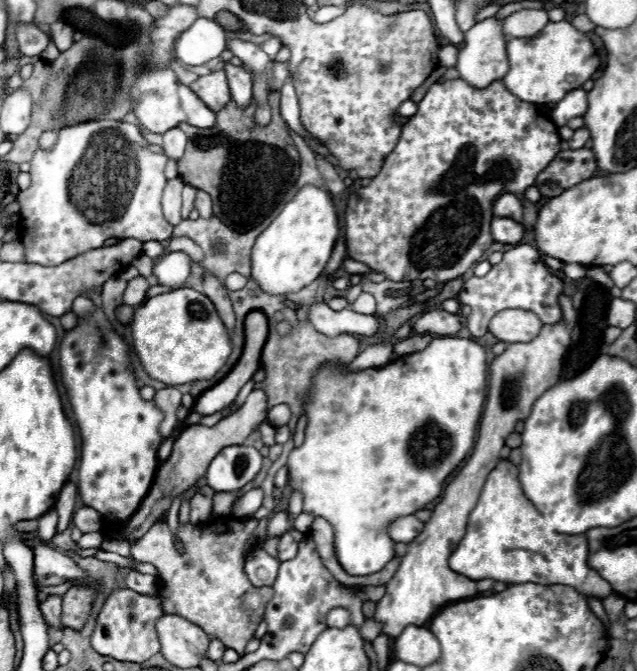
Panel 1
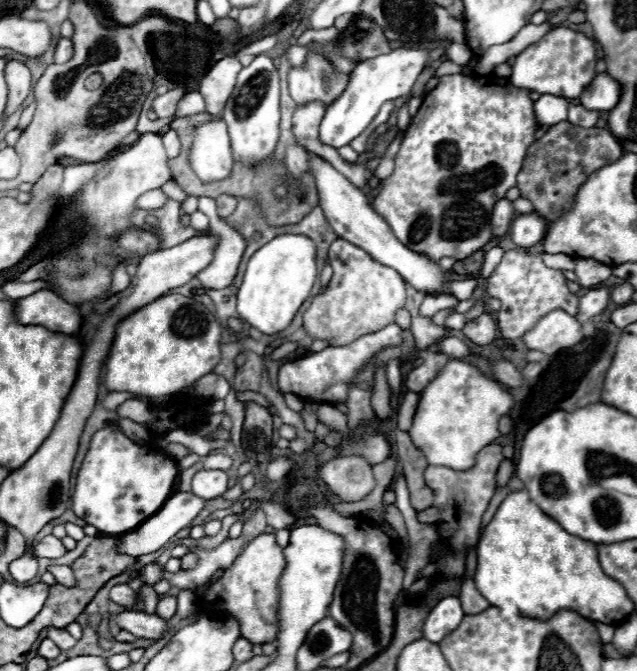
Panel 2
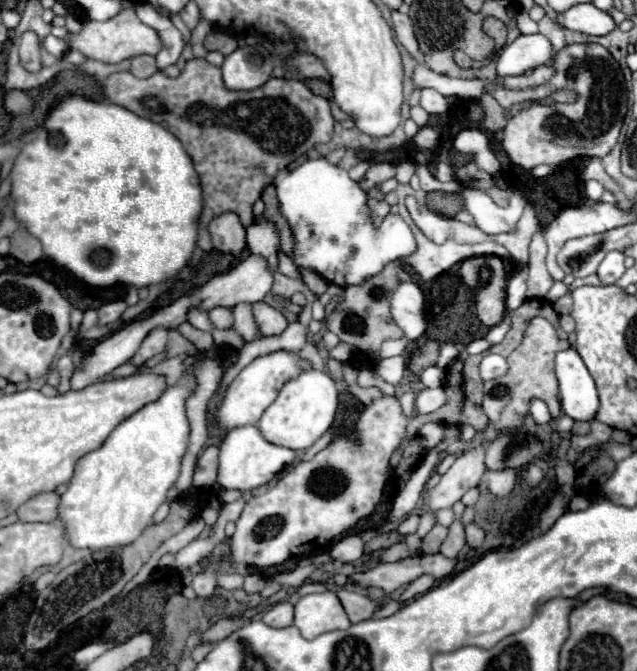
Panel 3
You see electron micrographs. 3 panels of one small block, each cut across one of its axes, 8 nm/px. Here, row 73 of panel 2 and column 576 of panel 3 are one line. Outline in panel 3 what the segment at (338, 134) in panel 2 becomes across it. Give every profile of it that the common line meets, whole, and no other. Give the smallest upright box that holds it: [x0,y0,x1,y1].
[556,348,600,420]

